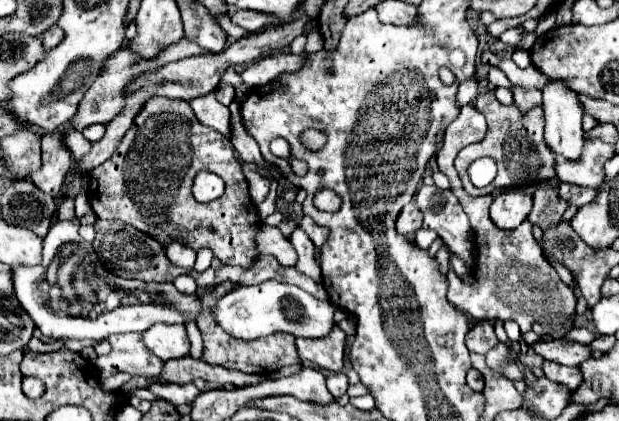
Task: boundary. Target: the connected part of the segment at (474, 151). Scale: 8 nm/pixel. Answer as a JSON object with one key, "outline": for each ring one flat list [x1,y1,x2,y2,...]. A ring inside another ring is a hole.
{"outline":[[484,92,476,98,476,108,488,120,488,134,482,142,462,148,456,158,456,170,460,174,464,190,468,194,472,194,472,196,480,194,480,190,474,188,474,184,470,182,466,170,470,166,470,162,474,162,476,158,482,158,482,156,494,158,498,164,498,174,492,182,492,190,508,188,508,186,536,184,536,182,542,182,542,180,548,180,554,176,554,154,546,146,546,140,544,140,544,124,542,124,542,108,540,106,534,106,528,112,520,112,520,108,516,104,504,106,496,100,494,92]]}

